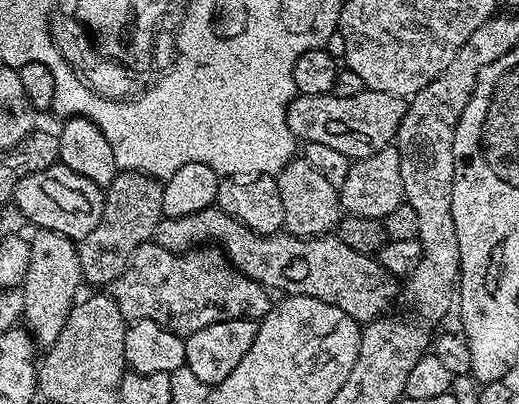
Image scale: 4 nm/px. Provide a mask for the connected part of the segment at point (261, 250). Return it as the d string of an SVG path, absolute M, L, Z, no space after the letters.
M219 207L204 209L200 213L188 214L185 217L170 217L160 220L154 241L155 244L166 247L171 253L187 253L189 249L204 247L209 243L222 247L224 256L231 261L239 273L254 279L265 289L290 297L306 295L310 299L322 299L322 303L342 307L342 311L346 311L346 315L350 315L355 321L361 323L383 318L387 314L384 312L391 307L392 300L395 297L397 300L398 297L397 278L386 272L375 256L367 257L346 247L346 243L342 243L339 237L335 235L295 237L293 233L287 231L267 235L256 233L238 219L226 215Z

